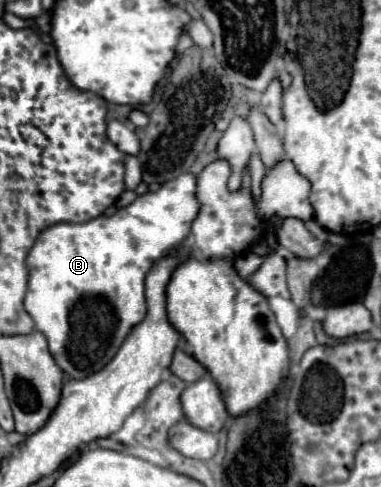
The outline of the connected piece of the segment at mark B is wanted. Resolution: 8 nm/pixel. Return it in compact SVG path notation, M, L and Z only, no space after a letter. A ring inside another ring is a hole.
M181 173L177 179L167 181L167 183L165 183L163 187L159 187L157 191L145 193L145 195L137 197L131 205L119 209L119 211L117 211L115 215L111 215L111 217L101 215L101 217L97 217L97 219L93 219L93 221L79 223L79 225L75 225L75 223L57 223L57 225L51 225L49 229L45 229L45 231L37 237L33 249L29 251L29 257L27 257L29 283L27 283L27 295L25 295L25 309L27 309L27 313L33 317L35 327L47 337L49 351L51 351L55 363L57 363L69 377L73 377L73 379L85 379L85 377L101 371L101 369L113 359L113 355L115 355L117 349L121 347L121 343L123 343L123 339L127 337L127 333L129 333L137 323L141 323L141 321L145 319L145 311L147 311L147 307L145 307L145 277L147 277L147 273L151 271L151 267L153 267L159 259L163 259L163 257L173 255L175 251L179 251L179 247L183 245L183 241L185 241L185 239L189 237L189 233L191 233L191 223L193 223L193 219L197 217L199 207L201 207L201 203L199 203L199 199L197 199L197 175L195 175L195 173Z

